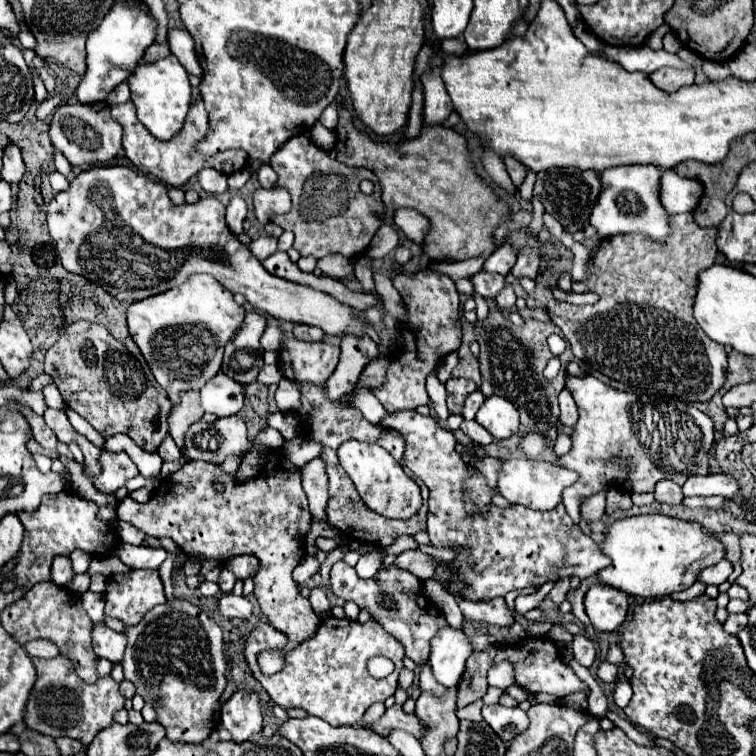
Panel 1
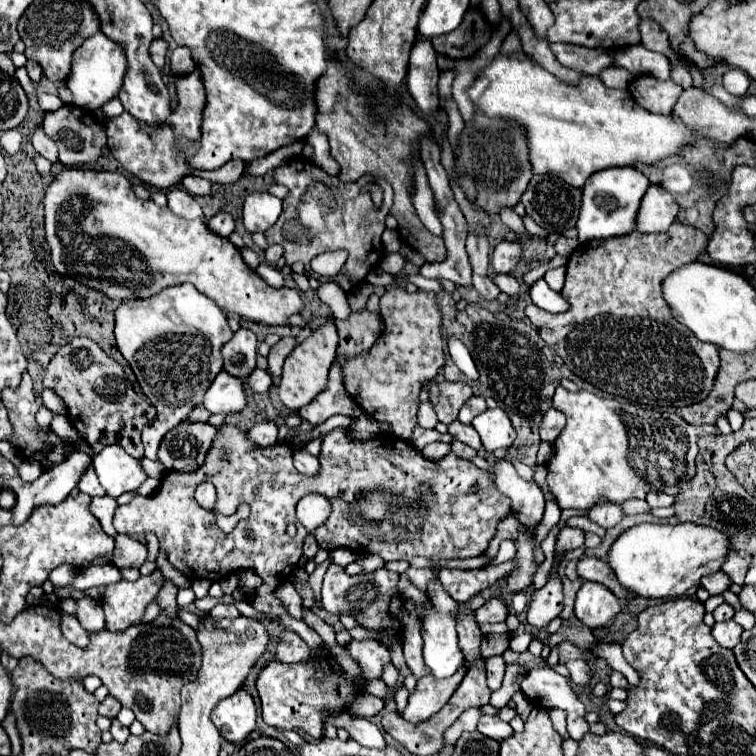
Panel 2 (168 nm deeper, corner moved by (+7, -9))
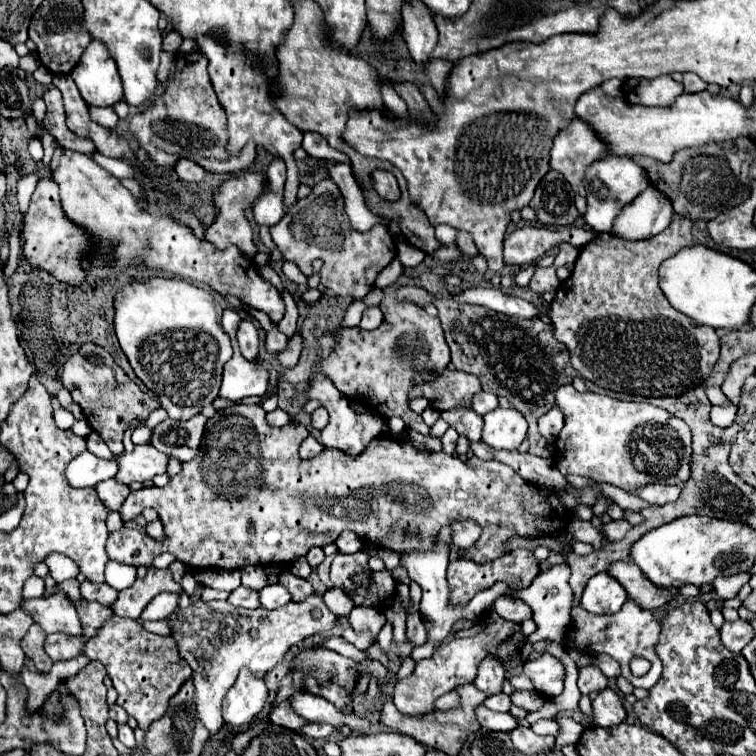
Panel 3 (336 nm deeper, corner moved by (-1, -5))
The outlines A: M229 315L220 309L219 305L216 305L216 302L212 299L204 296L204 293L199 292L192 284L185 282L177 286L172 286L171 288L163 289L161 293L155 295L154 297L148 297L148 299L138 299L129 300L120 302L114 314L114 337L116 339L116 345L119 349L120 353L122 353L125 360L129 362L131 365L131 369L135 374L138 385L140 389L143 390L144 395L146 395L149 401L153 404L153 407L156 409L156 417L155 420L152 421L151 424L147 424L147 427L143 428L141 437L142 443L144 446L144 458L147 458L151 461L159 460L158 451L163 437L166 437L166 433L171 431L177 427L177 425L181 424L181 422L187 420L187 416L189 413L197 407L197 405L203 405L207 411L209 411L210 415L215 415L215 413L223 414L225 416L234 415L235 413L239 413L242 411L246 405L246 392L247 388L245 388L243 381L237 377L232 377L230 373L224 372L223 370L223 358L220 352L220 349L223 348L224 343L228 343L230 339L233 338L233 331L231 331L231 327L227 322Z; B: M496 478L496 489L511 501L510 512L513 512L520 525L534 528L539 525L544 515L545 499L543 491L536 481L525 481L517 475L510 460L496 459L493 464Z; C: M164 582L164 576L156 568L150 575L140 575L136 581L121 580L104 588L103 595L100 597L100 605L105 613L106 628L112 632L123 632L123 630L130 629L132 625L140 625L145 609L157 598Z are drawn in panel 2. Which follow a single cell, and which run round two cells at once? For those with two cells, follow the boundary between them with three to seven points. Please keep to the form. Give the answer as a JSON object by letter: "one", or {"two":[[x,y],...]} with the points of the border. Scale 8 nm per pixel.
{"A":{"two":[[222,369],[203,393],[202,403]]},"B":"one","C":"one"}

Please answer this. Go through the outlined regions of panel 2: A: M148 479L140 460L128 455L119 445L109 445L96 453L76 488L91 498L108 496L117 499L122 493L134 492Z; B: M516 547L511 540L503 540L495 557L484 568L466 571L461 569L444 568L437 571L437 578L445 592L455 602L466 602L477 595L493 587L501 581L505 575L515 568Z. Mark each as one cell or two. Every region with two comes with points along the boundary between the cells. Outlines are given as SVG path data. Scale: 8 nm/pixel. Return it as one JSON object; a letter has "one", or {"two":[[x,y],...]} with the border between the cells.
{"A":{"two":[[91,464],[98,482],[106,495]]},"B":{"two":[[513,560],[509,559],[496,565],[486,566]]}}

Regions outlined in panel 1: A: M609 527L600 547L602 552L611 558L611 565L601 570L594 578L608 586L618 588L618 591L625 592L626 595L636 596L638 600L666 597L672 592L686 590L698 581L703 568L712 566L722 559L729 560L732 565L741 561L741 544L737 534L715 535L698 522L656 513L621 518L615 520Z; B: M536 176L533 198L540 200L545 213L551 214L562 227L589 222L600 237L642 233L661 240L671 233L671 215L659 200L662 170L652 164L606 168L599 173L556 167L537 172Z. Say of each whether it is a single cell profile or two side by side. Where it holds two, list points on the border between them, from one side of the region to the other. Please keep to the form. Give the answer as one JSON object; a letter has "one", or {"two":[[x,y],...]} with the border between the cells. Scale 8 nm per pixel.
{"A":{"two":[[717,535],[725,549],[725,558]]},"B":{"two":[[599,173],[600,189],[588,216],[589,221]]}}

